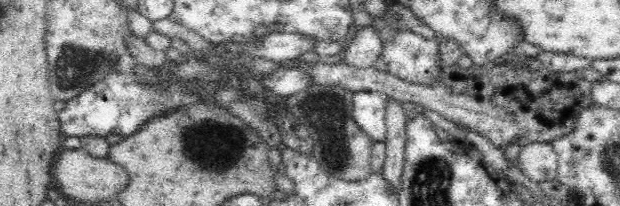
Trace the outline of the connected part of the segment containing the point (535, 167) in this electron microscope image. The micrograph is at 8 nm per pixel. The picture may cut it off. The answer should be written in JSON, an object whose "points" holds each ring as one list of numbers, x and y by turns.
{"points":[[529,143,520,147,519,155,513,159,517,160,517,168,524,176,529,178,532,182,549,182,556,177,556,170,558,165,557,153,553,150,552,145,548,143]]}

